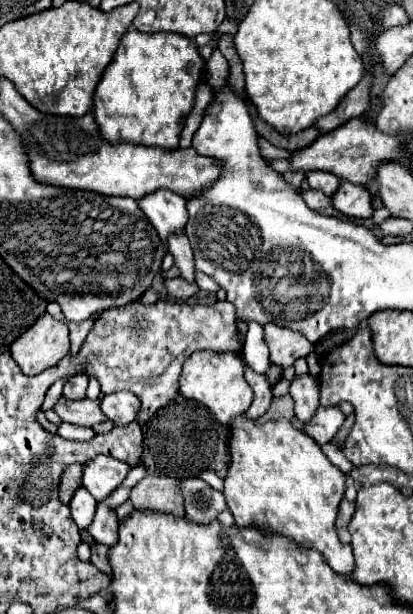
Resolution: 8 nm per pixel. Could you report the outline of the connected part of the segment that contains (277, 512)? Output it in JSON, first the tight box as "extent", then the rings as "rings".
{"extent":[224,395,354,575],"rings":[[[290,395],[274,397],[270,409],[258,419],[248,419],[246,415],[234,419],[230,437],[230,469],[224,481],[224,495],[228,499],[228,509],[232,511],[238,527],[256,527],[266,535],[284,535],[300,547],[318,551],[336,573],[350,575],[350,571],[354,569],[352,547],[340,543],[334,529],[338,505],[346,489],[344,485],[346,479],[342,471],[326,459],[320,445],[312,441],[304,431],[292,425],[292,419],[294,419],[294,403]]]}

